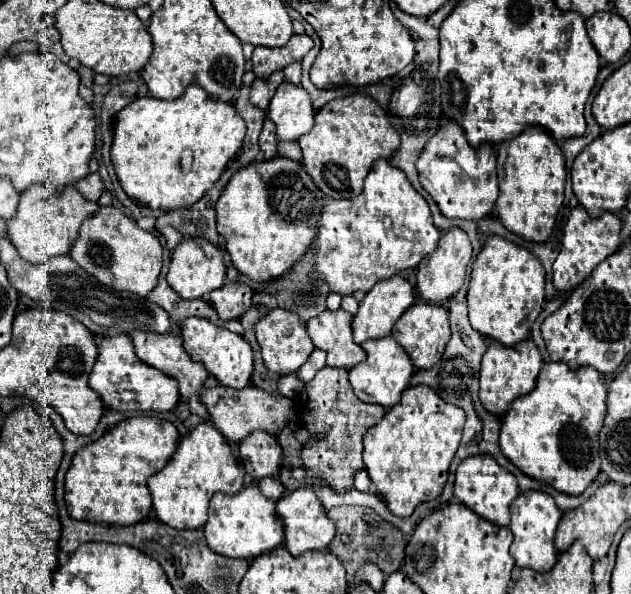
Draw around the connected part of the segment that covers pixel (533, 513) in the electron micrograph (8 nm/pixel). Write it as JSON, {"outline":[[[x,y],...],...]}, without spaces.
{"outline":[[[538,490],[520,492],[514,498],[514,502],[510,504],[510,514],[512,514],[510,530],[514,534],[514,542],[512,542],[510,552],[516,560],[516,566],[532,568],[538,572],[548,572],[556,564],[556,558],[558,558],[556,548],[554,548],[554,534],[556,534],[556,526],[560,522],[560,516],[562,516],[554,498],[544,494],[544,492],[538,492]]]}

